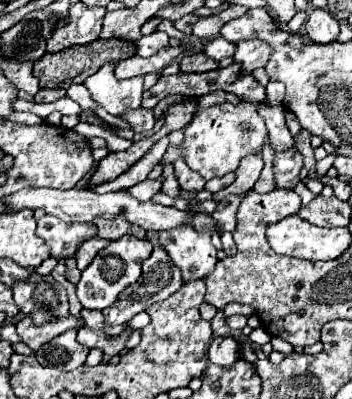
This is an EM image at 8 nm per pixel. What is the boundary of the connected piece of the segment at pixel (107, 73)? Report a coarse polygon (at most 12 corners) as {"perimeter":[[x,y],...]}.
{"perimeter":[[113,64],[85,80],[113,116],[141,106],[143,76],[117,80]]}

